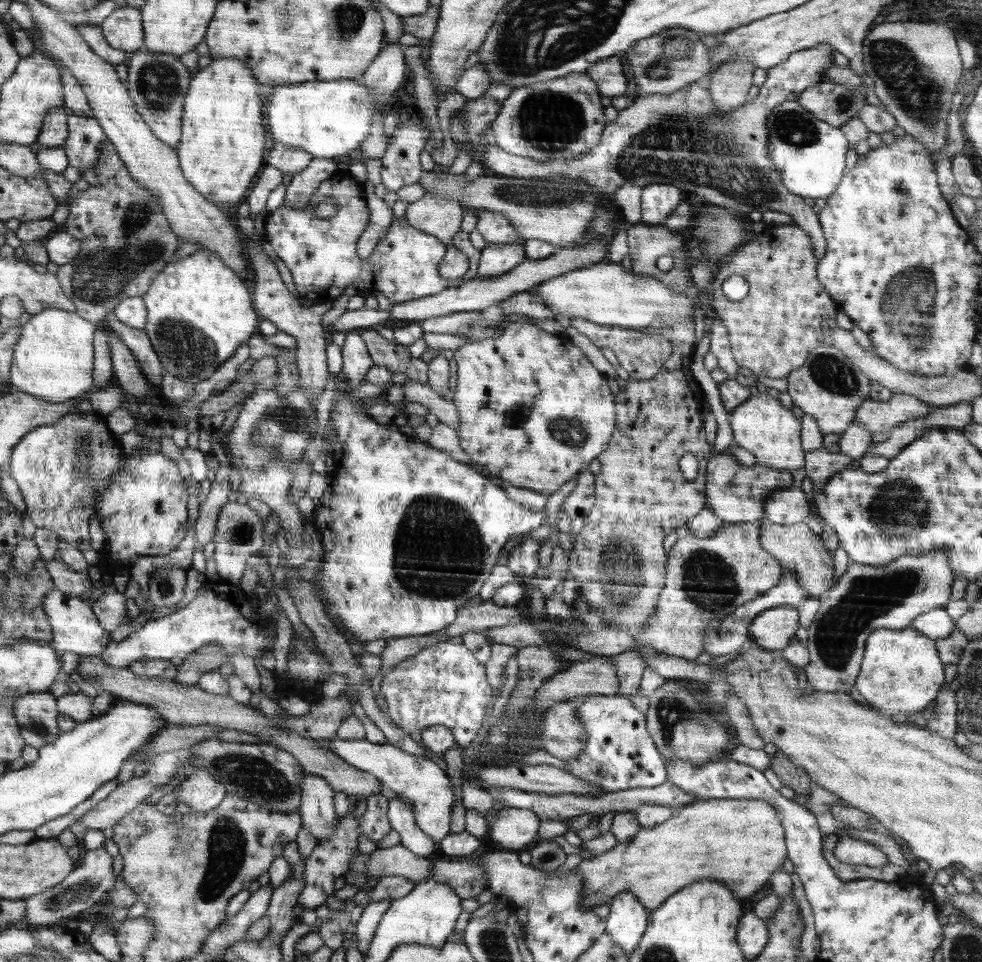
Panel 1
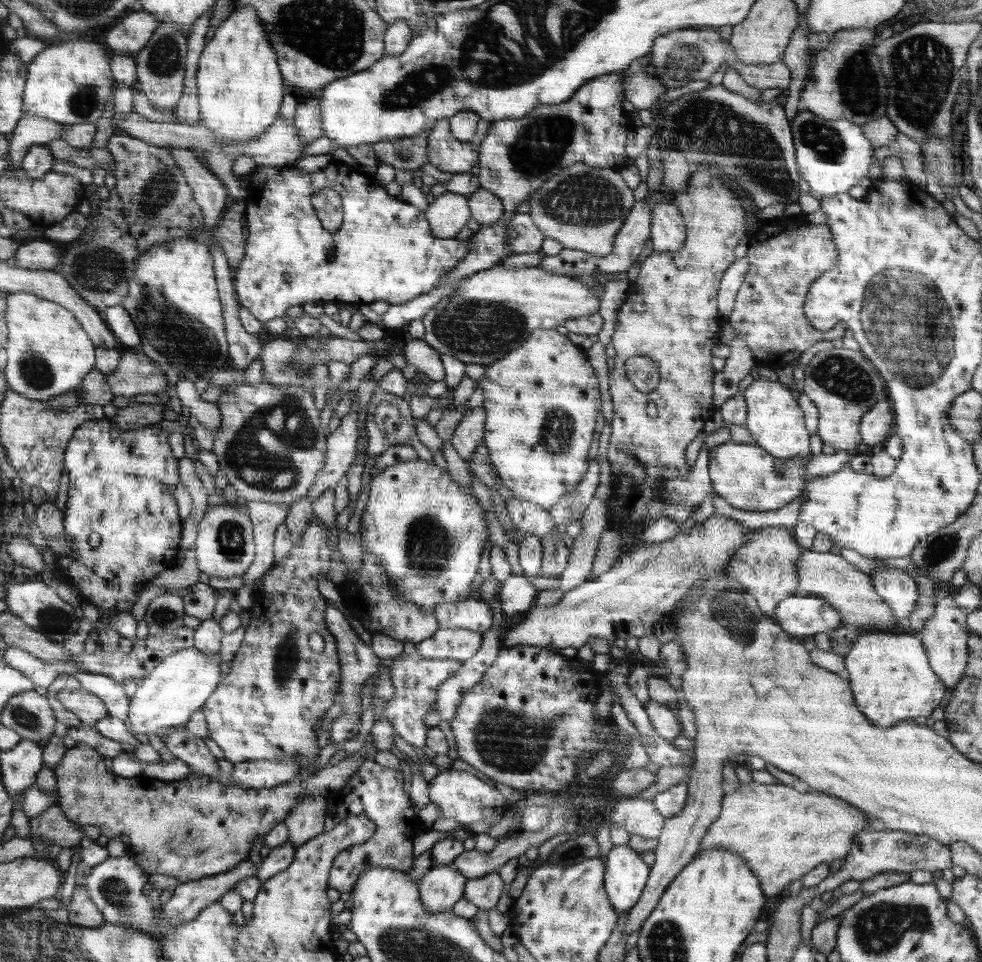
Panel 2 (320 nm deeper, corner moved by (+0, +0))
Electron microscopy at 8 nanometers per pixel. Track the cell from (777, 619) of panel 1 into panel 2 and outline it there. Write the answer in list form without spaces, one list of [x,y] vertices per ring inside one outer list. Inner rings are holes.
[[[799,594],[780,602],[773,617],[788,634],[801,638],[833,632],[843,623],[840,614],[828,603],[816,596]]]

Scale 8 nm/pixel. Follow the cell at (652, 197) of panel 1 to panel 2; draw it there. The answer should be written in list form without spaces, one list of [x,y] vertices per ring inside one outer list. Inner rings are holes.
[[[660,201],[656,207],[652,207],[651,237],[654,253],[675,252],[683,248],[687,240],[686,222],[682,222],[682,216],[678,206],[670,201]]]

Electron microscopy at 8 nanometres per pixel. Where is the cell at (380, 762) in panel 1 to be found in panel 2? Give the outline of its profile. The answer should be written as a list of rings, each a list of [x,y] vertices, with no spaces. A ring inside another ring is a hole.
[[[440,771],[427,786],[430,803],[440,807],[441,813],[438,818],[451,818],[460,825],[468,826],[484,821],[493,827],[510,810],[510,804],[493,783],[487,784],[467,771]]]

